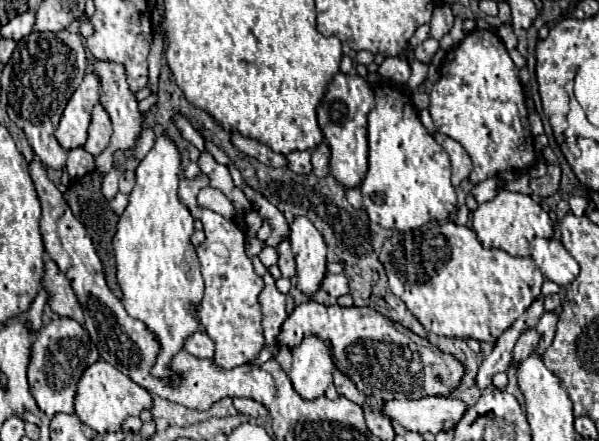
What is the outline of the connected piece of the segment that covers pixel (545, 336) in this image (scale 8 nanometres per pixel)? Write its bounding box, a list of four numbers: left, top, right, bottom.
[534,313,558,357]

